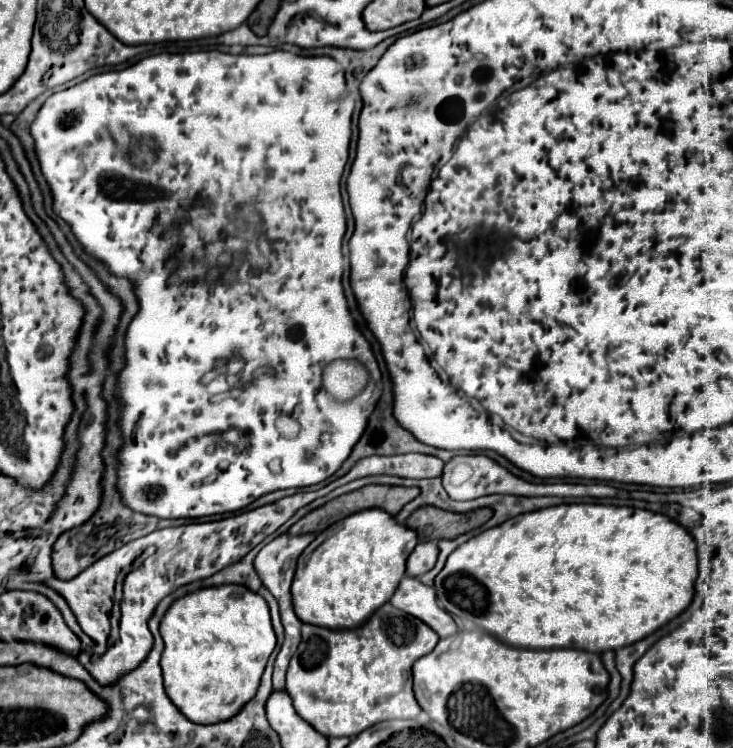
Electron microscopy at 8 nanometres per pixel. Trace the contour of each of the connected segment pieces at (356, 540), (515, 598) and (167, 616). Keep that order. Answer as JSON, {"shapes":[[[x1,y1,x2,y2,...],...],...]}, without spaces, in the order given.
{"shapes":[[[378,509,354,513,338,525,342,527,322,541,296,569,292,601,296,615,304,623,328,629,354,629,392,597,406,573,406,559,418,537,416,531]],[[570,503,570,505,556,505,556,507,546,507,546,509,536,509,530,513,516,515,504,521,502,525,486,529,480,535,468,539,466,543,462,543,450,553,444,569,434,579,434,589,442,609,446,609,450,615,458,615,462,619,476,623,480,629,498,637,506,645,526,647,526,649,574,647,574,649,586,649,590,653,604,653,632,645,648,637,656,629,664,627,674,617,678,617,694,599,696,577,698,577,696,541,680,523,672,521,670,517,654,511,626,507,626,505,618,507,618,505,596,505,596,503]],[[234,583,204,587,176,599,162,617,160,633,164,639,160,667,166,693,190,721,200,721,204,725,224,721,254,697,266,661,276,647,268,603,248,587]]]}

